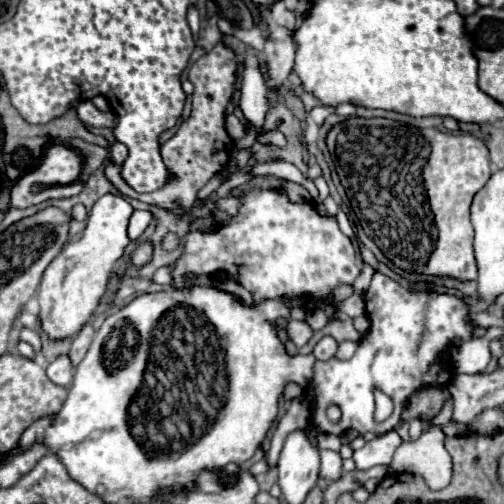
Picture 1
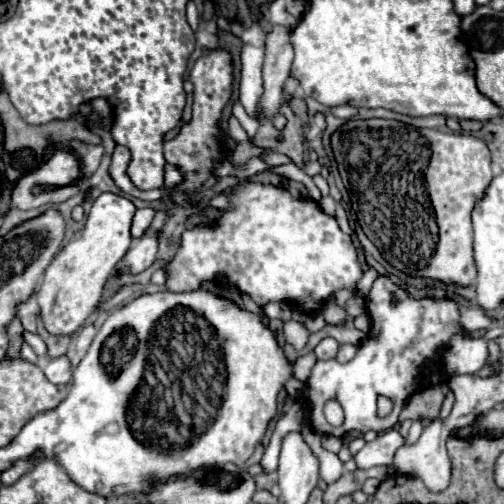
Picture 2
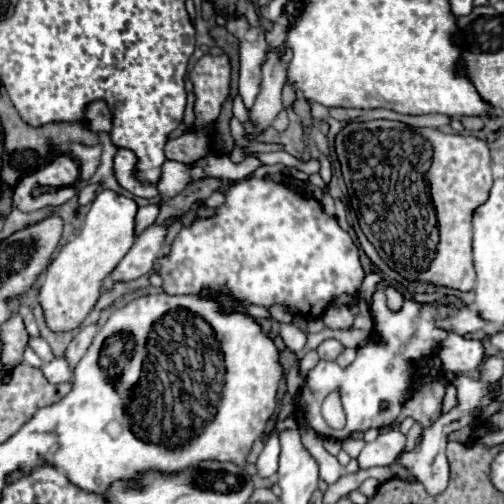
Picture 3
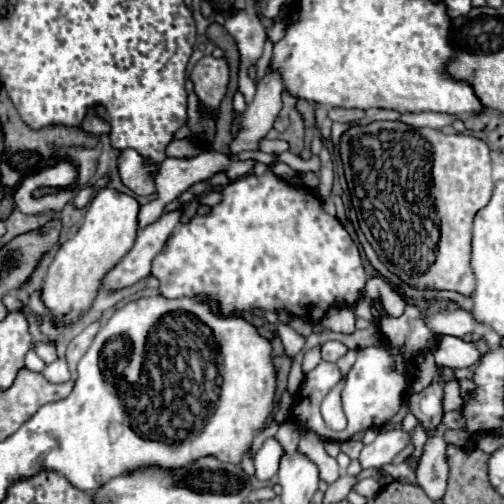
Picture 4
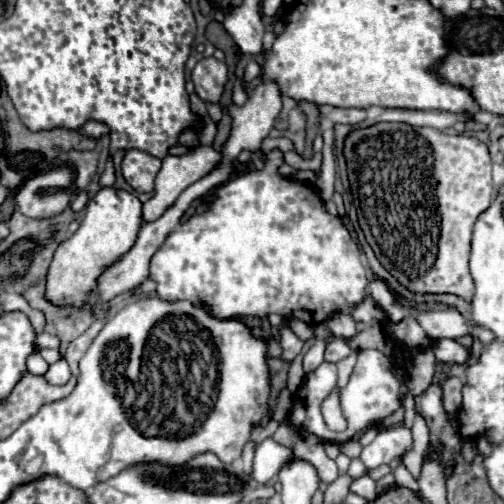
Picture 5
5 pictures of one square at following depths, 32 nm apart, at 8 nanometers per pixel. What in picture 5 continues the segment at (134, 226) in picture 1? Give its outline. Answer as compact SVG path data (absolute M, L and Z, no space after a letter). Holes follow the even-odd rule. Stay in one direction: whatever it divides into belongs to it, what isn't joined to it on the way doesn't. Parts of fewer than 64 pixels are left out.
M196 146L194 150L182 156L168 154L154 182L154 196L148 202L144 202L142 208L144 222L160 218L164 210L176 202L180 192L192 182L206 176L218 160L220 152L216 152L212 146Z

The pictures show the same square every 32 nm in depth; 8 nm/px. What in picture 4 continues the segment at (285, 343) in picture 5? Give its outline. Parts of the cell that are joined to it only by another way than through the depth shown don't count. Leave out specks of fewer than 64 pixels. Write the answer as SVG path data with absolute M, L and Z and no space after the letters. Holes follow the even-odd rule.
M280 324L280 338L284 344L284 354L290 358L294 358L304 348L304 342L306 342L300 334L296 334L296 330L292 330L286 324Z

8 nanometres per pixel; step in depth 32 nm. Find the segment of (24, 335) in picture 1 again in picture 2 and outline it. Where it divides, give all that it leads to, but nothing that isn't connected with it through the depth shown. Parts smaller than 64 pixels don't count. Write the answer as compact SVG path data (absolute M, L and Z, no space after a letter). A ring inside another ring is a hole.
M24 336L26 342L32 346L32 350L40 356L40 358L48 358L48 350L46 350L46 344L40 336Z

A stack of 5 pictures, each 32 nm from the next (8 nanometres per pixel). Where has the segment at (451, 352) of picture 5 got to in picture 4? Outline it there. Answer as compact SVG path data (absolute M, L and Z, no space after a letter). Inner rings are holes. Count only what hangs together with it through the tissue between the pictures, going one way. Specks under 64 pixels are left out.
M444 336L434 348L434 358L438 366L472 368L480 360L480 352L476 350L474 342L462 342L460 338Z

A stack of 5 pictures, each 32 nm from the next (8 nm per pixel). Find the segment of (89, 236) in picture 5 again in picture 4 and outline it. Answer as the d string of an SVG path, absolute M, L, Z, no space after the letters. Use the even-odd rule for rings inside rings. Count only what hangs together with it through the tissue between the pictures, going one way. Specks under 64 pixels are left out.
M102 188L92 198L82 226L74 238L60 244L44 278L42 300L50 308L56 324L74 322L92 306L100 288L100 278L104 278L104 274L124 258L136 240L138 212L138 200L124 192L116 192L114 188Z

